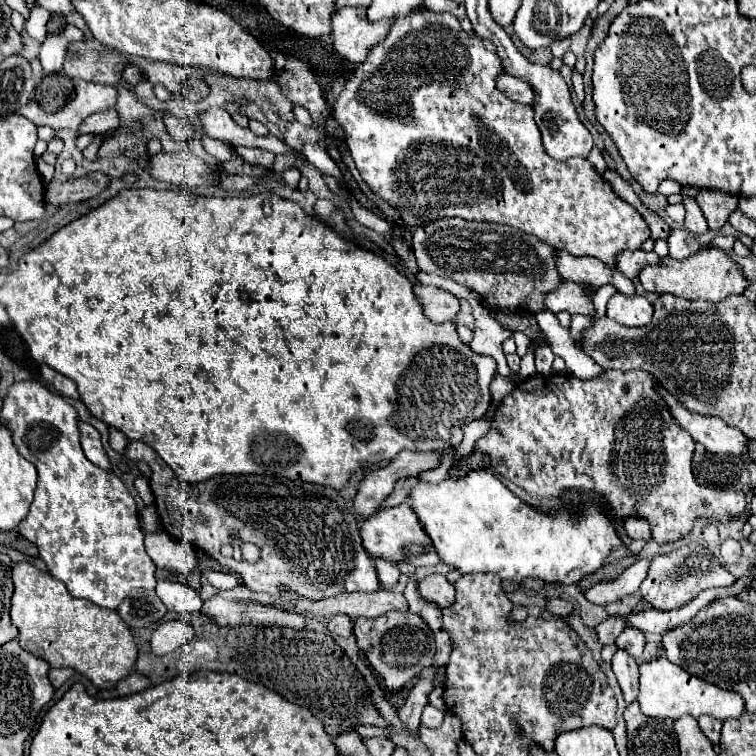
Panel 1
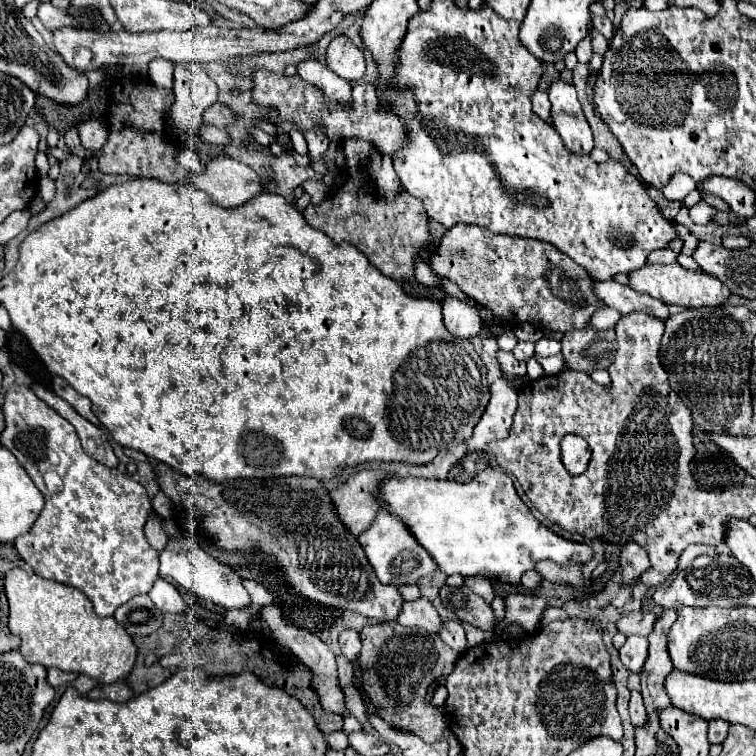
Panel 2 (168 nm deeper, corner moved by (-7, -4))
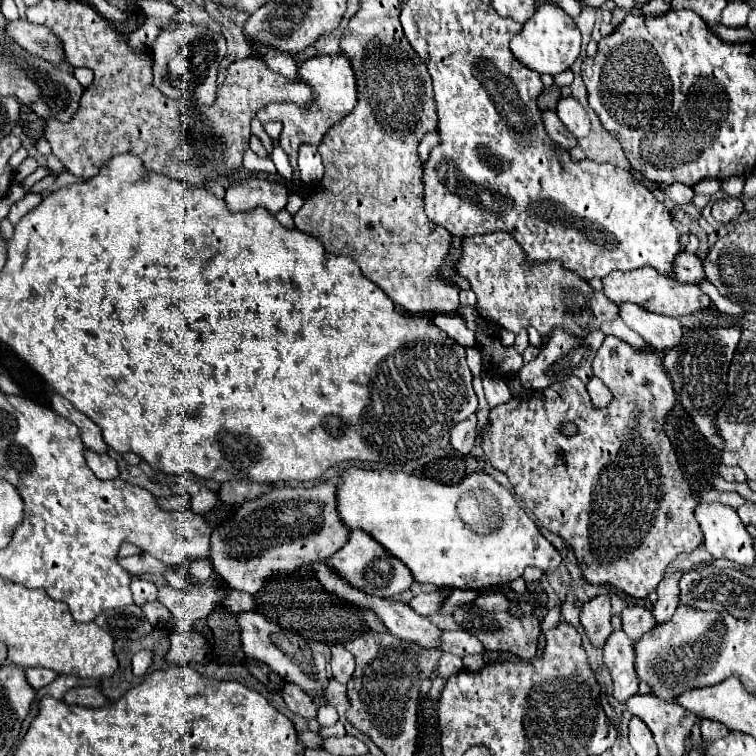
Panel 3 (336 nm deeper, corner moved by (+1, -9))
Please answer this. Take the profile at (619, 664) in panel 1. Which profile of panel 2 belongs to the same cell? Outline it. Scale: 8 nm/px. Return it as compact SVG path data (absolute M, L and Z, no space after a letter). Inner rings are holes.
M632 689L632 697L630 697L630 719L632 719L632 725L646 723L646 709L642 703L642 693L636 689Z

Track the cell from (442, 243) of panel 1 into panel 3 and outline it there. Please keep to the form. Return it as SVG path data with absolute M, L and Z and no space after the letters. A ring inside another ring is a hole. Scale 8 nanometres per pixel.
M506 232L464 238L462 250L458 274L470 280L472 290L478 296L476 310L482 318L490 318L514 334L532 326L540 336L550 336L556 328L562 328L572 336L586 336L604 322L618 318L620 308L614 302L602 292L594 292L586 280L566 270L560 262L544 262L526 268L522 264L522 248Z

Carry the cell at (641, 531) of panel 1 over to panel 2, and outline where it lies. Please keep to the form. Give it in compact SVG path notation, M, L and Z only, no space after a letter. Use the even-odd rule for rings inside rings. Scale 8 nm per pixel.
M634 541L626 543L620 553L620 569L624 573L624 581L626 583L632 581L648 567L650 567L650 559L646 557L646 549L642 549L642 545L638 545Z

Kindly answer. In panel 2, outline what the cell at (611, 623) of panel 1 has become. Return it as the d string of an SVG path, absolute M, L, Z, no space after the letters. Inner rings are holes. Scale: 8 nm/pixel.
M638 611L638 613L626 613L618 619L616 627L622 635L630 637L630 635L650 635L652 627L654 627L654 621L656 617L652 613L644 613L644 611Z

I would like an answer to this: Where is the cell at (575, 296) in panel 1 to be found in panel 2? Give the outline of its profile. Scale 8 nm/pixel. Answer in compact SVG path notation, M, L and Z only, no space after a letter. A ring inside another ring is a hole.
M602 305L600 309L594 311L594 317L590 319L590 325L592 325L594 329L602 331L602 329L610 329L610 327L614 327L614 325L618 323L618 319L620 319L620 313L618 313L618 311L614 311L614 309Z

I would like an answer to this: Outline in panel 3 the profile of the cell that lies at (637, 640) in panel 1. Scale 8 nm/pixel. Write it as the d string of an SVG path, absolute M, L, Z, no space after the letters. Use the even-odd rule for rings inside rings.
M616 630L610 634L604 646L604 664L612 676L614 682L612 694L618 702L626 702L634 692L638 692L632 640L624 634L624 630Z

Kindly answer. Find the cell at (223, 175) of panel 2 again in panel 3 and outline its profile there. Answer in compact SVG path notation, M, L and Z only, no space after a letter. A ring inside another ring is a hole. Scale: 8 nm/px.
M248 178L226 190L226 204L230 212L250 212L258 206L270 214L278 214L288 204L288 188L282 182L270 182L264 178Z

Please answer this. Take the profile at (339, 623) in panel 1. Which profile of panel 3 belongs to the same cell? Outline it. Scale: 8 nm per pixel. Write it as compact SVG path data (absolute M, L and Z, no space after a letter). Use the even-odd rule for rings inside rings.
M332 646L332 660L330 660L330 666L332 666L332 676L346 684L354 672L354 656L344 648L344 646Z

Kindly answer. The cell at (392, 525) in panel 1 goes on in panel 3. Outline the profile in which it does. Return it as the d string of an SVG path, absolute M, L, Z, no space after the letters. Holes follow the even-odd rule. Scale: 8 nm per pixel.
M352 530L348 536L348 542L336 554L332 554L326 560L326 564L330 568L334 568L346 582L350 582L350 586L354 586L370 596L390 598L390 596L396 596L396 594L408 590L414 582L414 578L410 576L410 570L398 558L388 556L386 550L362 530Z

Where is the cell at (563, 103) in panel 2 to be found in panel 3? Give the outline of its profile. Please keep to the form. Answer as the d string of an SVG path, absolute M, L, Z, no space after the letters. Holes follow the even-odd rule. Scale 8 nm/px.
M562 98L558 102L556 108L558 118L564 122L564 126L576 136L576 138L584 138L590 132L590 120L588 114L584 110L584 106L576 100L576 98Z

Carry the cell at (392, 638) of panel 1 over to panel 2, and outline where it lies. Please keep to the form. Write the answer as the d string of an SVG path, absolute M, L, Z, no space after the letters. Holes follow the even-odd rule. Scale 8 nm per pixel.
M396 621L366 625L360 631L360 639L362 689L378 709L378 715L398 729L420 735L426 743L440 741L446 729L446 715L442 709L428 705L426 689L438 677L452 673L458 661L458 653L444 645L436 633L426 633L426 629L418 627L404 627Z

